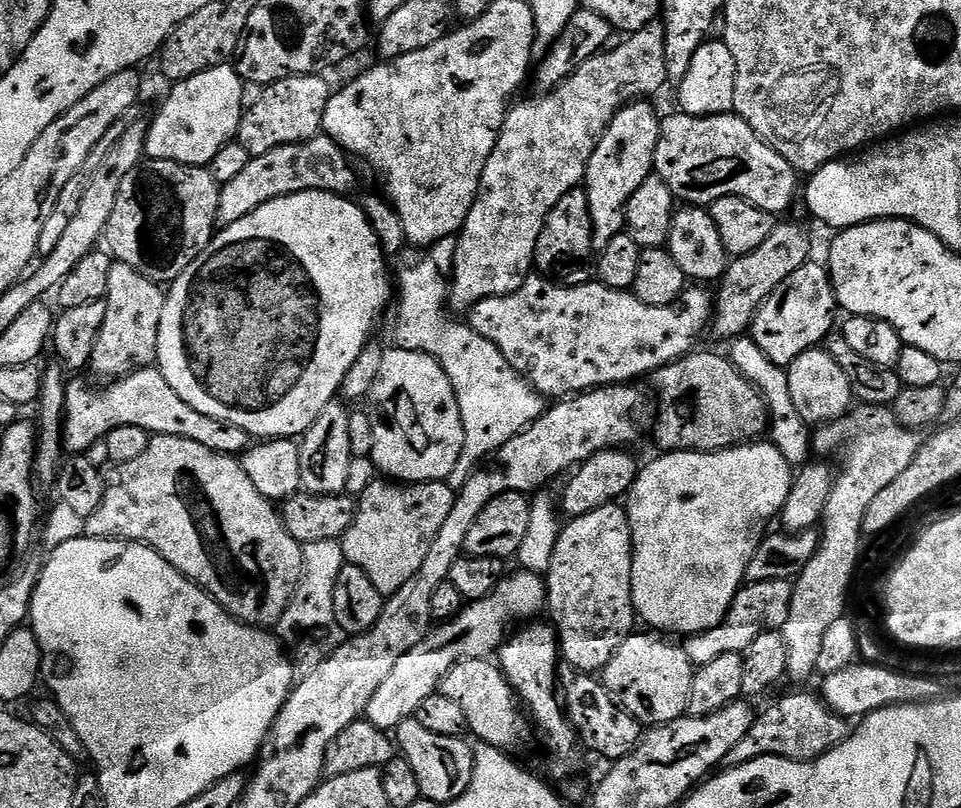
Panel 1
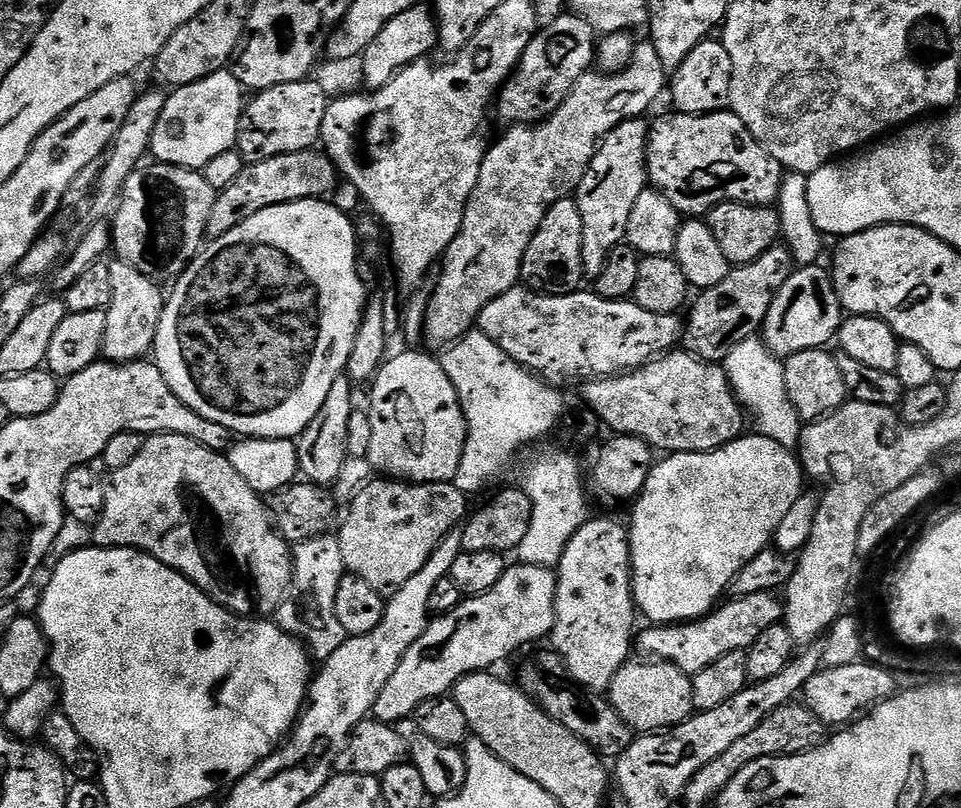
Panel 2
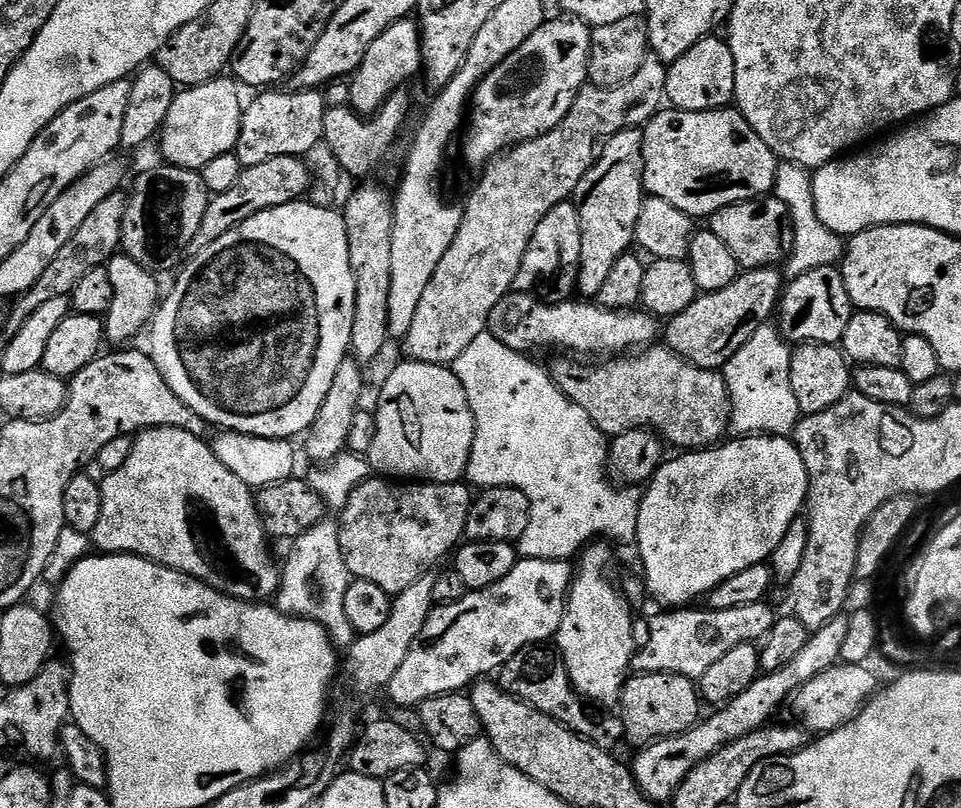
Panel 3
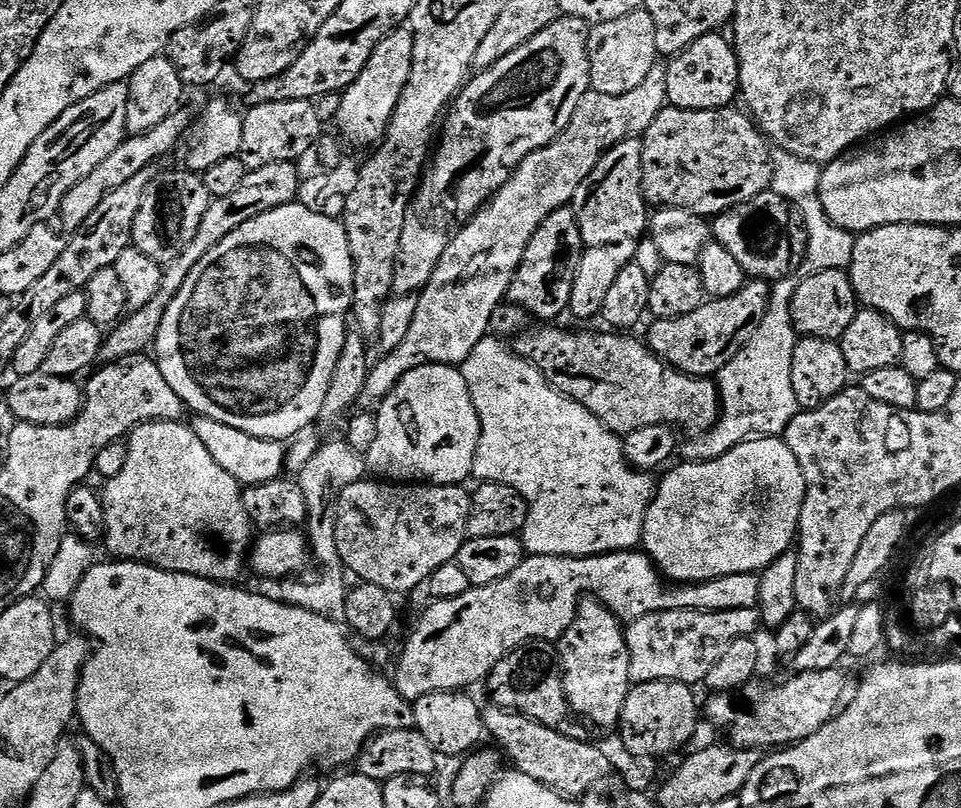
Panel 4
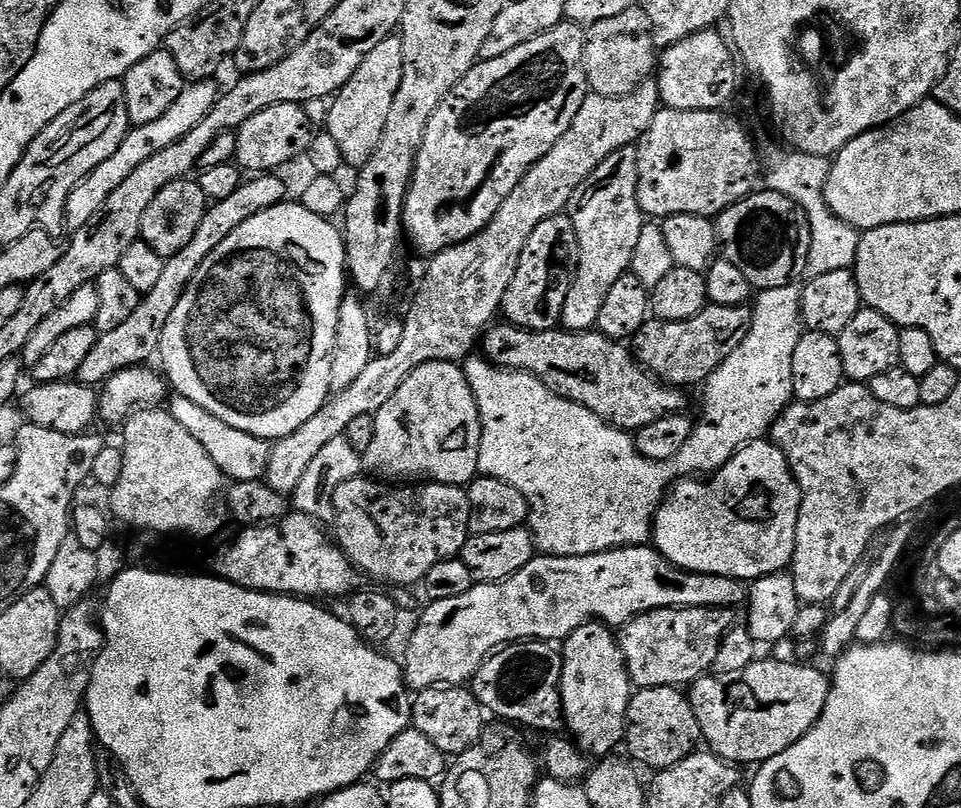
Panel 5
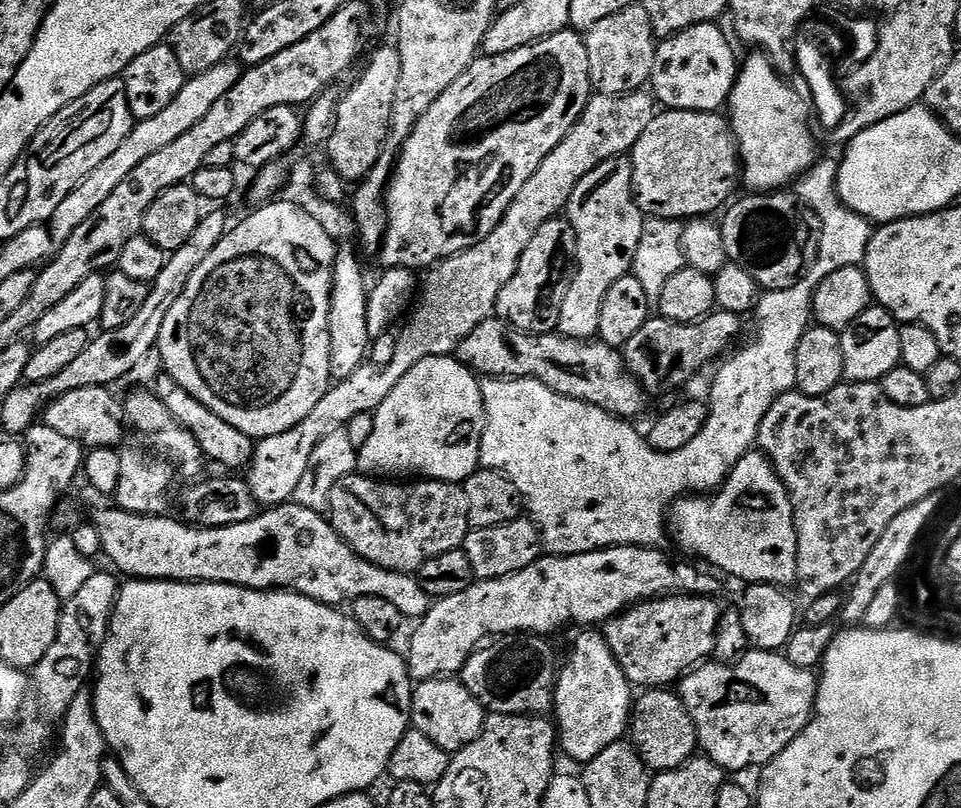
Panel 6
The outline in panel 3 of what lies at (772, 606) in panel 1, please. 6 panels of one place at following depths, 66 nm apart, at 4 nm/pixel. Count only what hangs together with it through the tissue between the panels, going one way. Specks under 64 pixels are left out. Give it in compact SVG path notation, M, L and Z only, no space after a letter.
M761 602L759 604L751 604L750 606L734 606L734 610L718 610L713 612L711 610L703 610L704 612L695 612L695 607L689 606L679 610L660 610L657 616L652 616L649 620L637 619L634 623L634 642L636 643L636 653L632 656L631 671L639 674L641 672L661 672L662 674L674 674L675 676L685 676L688 680L693 682L699 681L702 674L706 674L706 670L710 670L710 666L714 666L714 662L718 662L718 658L722 658L722 654L730 654L730 650L734 650L734 646L742 646L743 644L756 644L763 641L768 636L772 627L776 624L778 619L778 612L768 605L768 602Z

